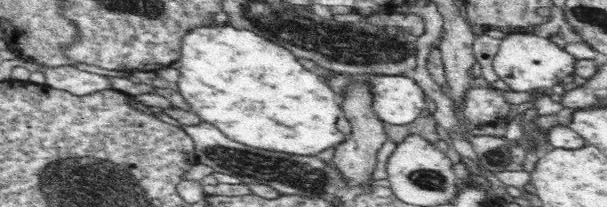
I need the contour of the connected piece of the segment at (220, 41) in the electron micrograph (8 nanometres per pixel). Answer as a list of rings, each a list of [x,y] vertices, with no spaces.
[[[230,24],[196,27],[183,37],[181,56],[176,63],[179,73],[178,92],[190,104],[190,110],[200,115],[203,122],[213,124],[226,137],[256,149],[278,150],[294,155],[318,154],[330,146],[340,144],[346,137],[334,124],[342,112],[339,98],[316,76],[310,74],[298,57],[271,40]]]

